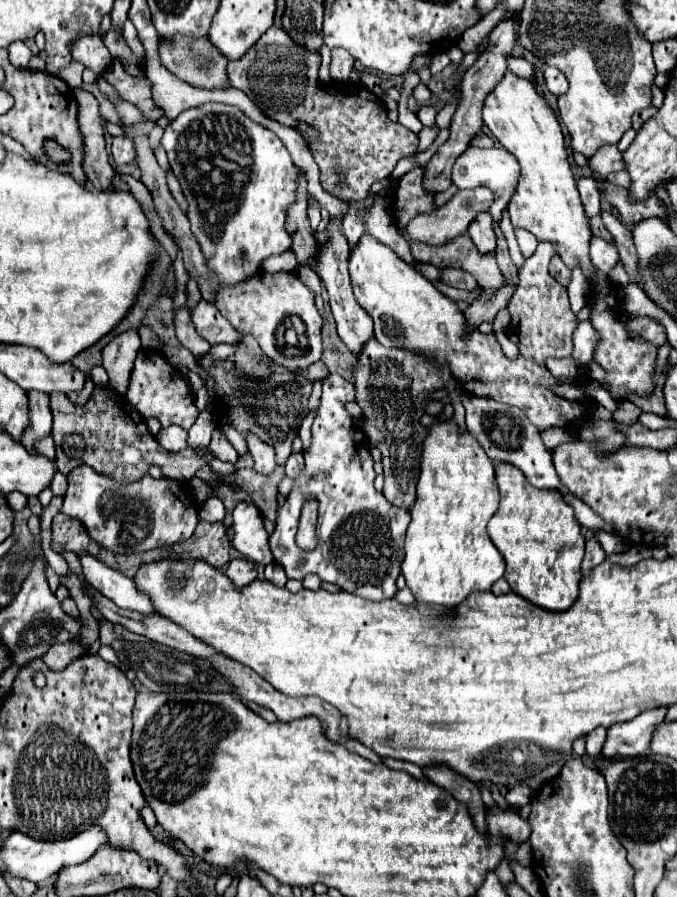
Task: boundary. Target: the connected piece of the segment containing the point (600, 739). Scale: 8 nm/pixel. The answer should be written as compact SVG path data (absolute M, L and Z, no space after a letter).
M598 727L588 734L586 739L586 755L589 759L597 757L606 740L606 729Z

